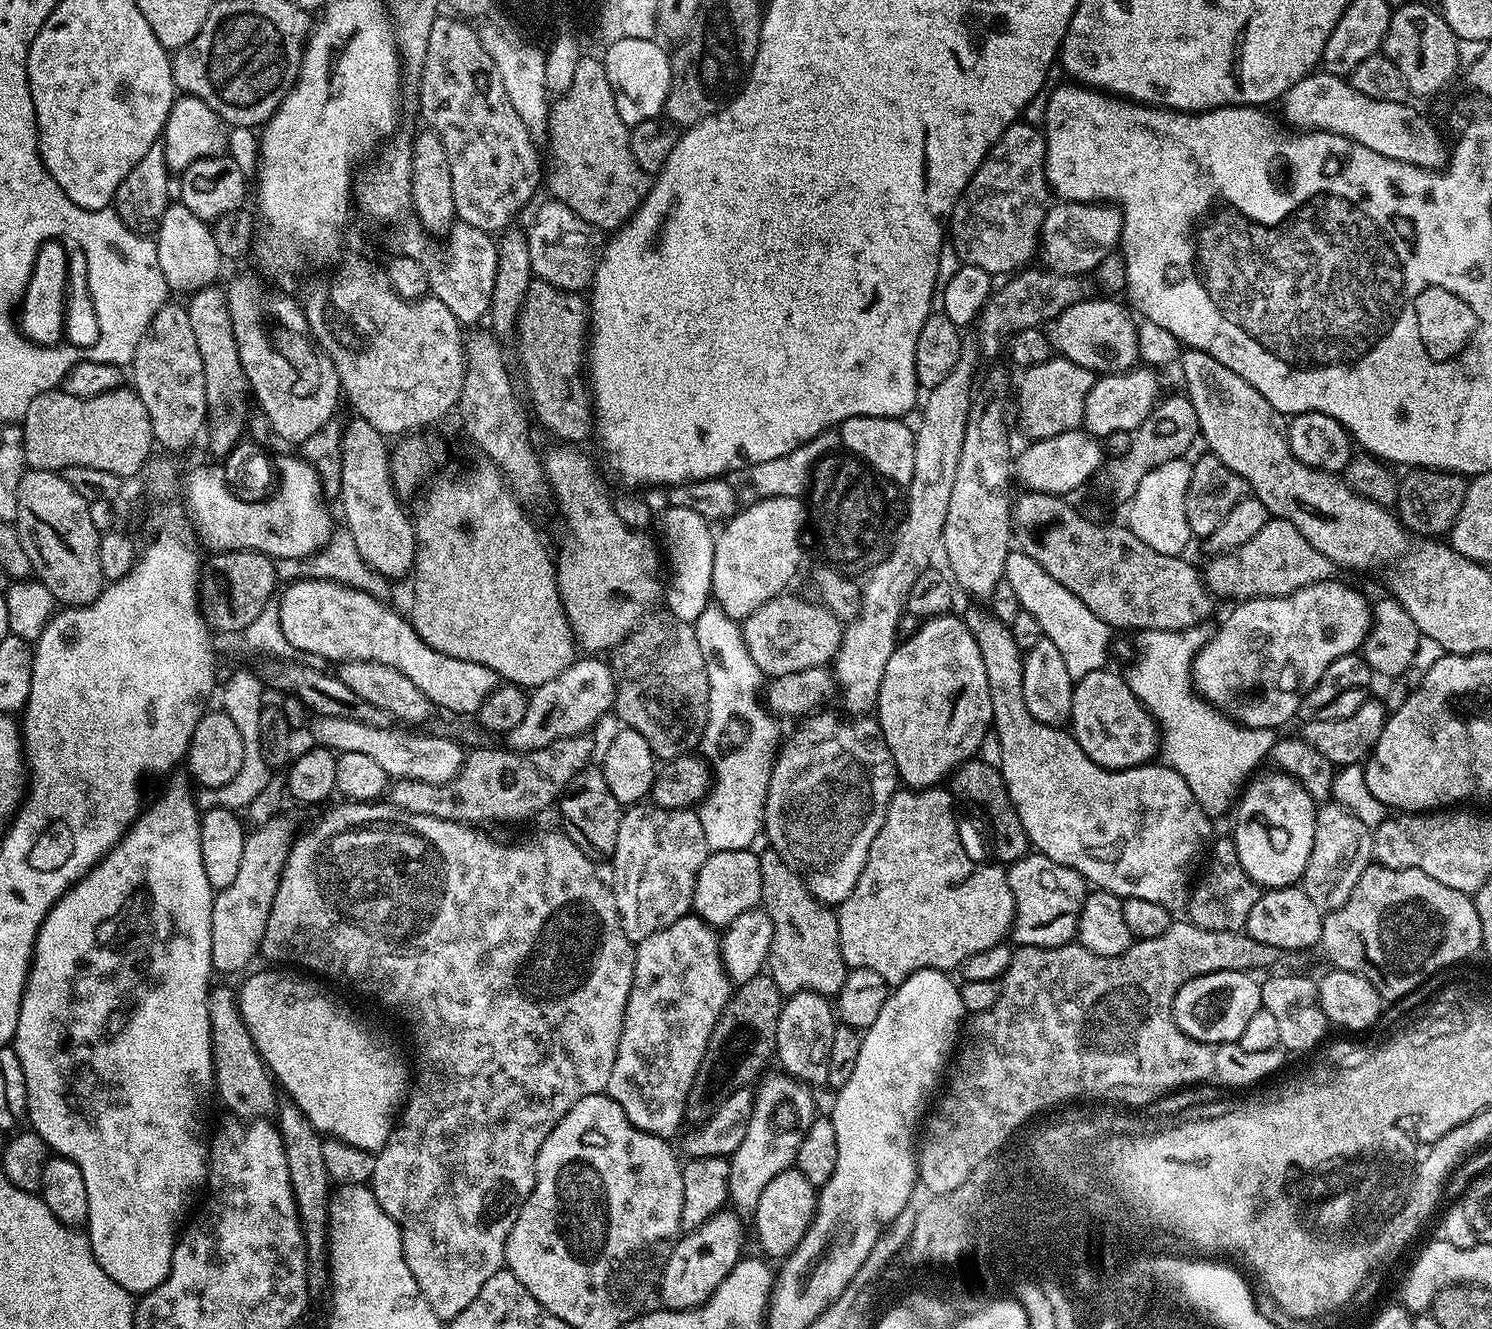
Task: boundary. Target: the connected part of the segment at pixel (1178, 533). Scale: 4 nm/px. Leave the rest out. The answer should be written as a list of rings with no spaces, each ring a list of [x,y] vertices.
[[[1181,458],[1162,462],[1142,482],[1138,482],[1138,490],[1132,495],[1128,508],[1127,527],[1133,534],[1142,538],[1150,550],[1158,550],[1158,554],[1167,556],[1180,556],[1188,540],[1193,539],[1190,526],[1186,522],[1186,490],[1190,486],[1192,477],[1192,464],[1187,459]]]

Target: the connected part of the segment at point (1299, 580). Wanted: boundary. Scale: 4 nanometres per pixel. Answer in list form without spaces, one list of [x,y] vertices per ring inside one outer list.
[[[1269,519],[1266,526],[1262,526],[1262,530],[1258,530],[1258,534],[1254,534],[1254,538],[1250,538],[1250,542],[1246,542],[1241,548],[1235,551],[1216,554],[1211,557],[1212,560],[1208,565],[1202,568],[1202,580],[1206,588],[1213,597],[1225,596],[1226,599],[1243,602],[1261,596],[1288,596],[1292,592],[1298,591],[1299,588],[1305,588],[1311,584],[1316,584],[1319,580],[1325,580],[1333,575],[1334,565],[1331,560],[1326,559],[1318,550],[1314,550],[1314,546],[1310,546],[1310,542],[1306,542],[1306,538],[1302,538],[1302,534],[1293,524],[1285,520]]]

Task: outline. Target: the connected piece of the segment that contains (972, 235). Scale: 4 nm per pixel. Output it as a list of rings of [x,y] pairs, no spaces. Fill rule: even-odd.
[[[1013,122],[1009,128],[1004,129],[1004,133],[1000,135],[998,143],[991,149],[991,156],[998,156],[998,158],[1018,158],[1020,156],[1020,162],[1028,162],[1032,164],[1034,162],[1034,180],[1026,180],[1024,174],[1032,174],[1032,170],[1028,172],[1016,172],[1018,176],[1018,193],[1012,188],[1008,188],[1010,194],[1006,196],[998,196],[998,198],[990,198],[990,200],[984,200],[984,202],[974,202],[972,206],[957,206],[952,209],[950,217],[950,247],[956,252],[956,257],[960,259],[961,264],[969,264],[970,266],[976,266],[976,244],[978,238],[982,236],[982,226],[990,226],[990,258],[988,262],[981,266],[982,270],[986,270],[989,274],[997,274],[996,272],[1008,272],[1011,273],[1012,267],[1015,264],[1020,264],[1023,260],[1028,260],[1031,256],[1034,256],[1028,248],[1016,248],[1016,244],[1023,242],[1027,236],[1035,237],[1038,232],[1037,217],[1028,216],[1021,222],[1020,228],[1012,229],[1007,226],[1002,227],[1002,224],[994,224],[992,226],[992,220],[988,220],[988,214],[992,214],[990,210],[994,210],[994,214],[998,214],[998,219],[1003,221],[1008,218],[1012,212],[1012,205],[1019,196],[1019,199],[1035,200],[1036,202],[1044,202],[1049,199],[1050,192],[1042,192],[1042,186],[1046,183],[1046,177],[1044,175],[1044,145],[1046,141],[1044,139],[1043,131],[1039,127],[1033,126],[1027,122]]]

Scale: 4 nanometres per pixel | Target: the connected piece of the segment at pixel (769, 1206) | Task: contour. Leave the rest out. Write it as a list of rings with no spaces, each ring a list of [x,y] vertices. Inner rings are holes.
[[[794,1166],[778,1174],[778,1178],[774,1178],[770,1186],[762,1190],[754,1221],[756,1220],[756,1236],[760,1239],[760,1248],[765,1252],[765,1257],[791,1257],[813,1224],[817,1193],[817,1189],[810,1182],[806,1182],[804,1175]]]

